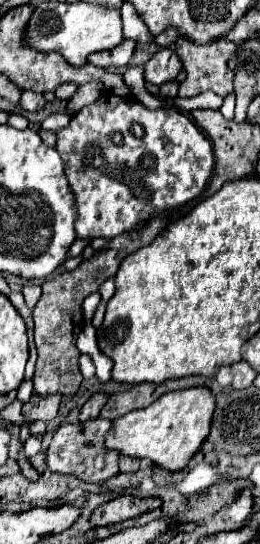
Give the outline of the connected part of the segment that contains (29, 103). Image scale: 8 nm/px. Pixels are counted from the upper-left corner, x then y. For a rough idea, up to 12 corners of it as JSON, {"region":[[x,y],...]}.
{"region":[[22,92],[20,106],[38,112],[46,104],[44,96]]}

